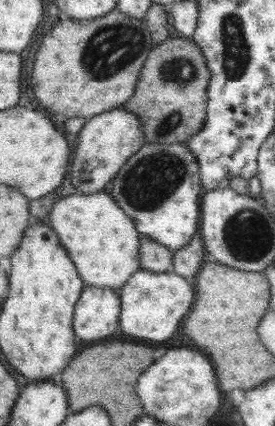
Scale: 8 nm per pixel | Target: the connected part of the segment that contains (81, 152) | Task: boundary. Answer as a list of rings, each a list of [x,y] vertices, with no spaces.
[[[123,108],[108,110],[106,113],[87,118],[78,133],[78,139],[79,144],[74,149],[67,174],[71,175],[70,183],[80,193],[102,191],[106,183],[112,181],[120,168],[126,164],[126,161],[138,153],[146,143],[139,117]]]

